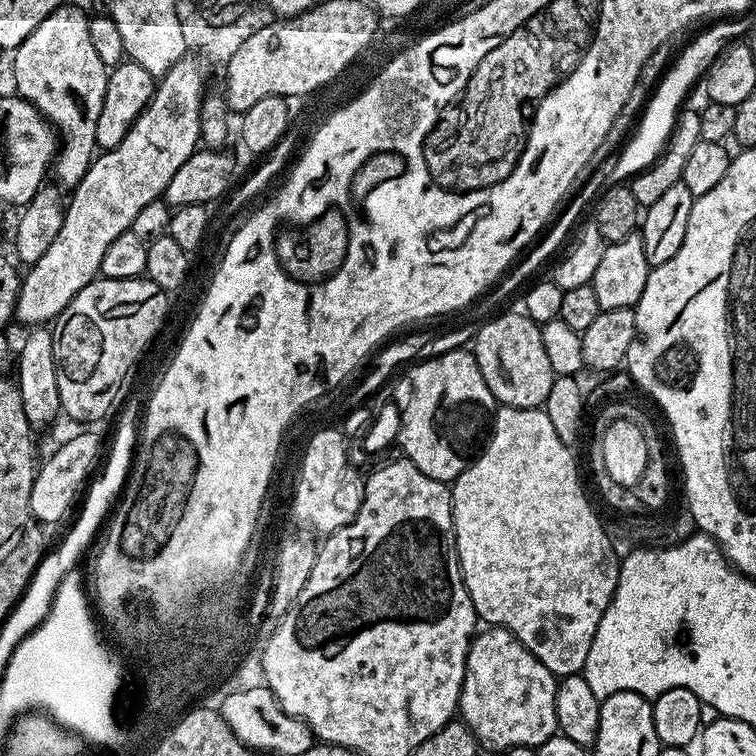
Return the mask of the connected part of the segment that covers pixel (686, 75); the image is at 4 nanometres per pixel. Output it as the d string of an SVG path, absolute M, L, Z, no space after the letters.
M744 22L718 24L696 37L683 50L672 68L665 74L657 86L654 96L649 100L648 106L644 110L638 128L619 156L611 174L604 181L607 187L612 187L631 179L637 172L647 168L657 159L671 139L672 131L676 125L676 118L679 116L681 106L683 105L682 100L685 98L694 80L699 74L701 77L703 71L722 53L731 40L741 37L749 31L749 28L750 26L747 26Z

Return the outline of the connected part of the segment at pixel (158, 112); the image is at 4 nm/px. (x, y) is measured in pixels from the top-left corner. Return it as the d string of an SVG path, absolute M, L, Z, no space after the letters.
M184 55L165 76L159 77L156 92L134 122L134 126L130 126L126 138L122 138L118 146L101 151L93 159L84 177L71 189L70 199L64 209L62 230L58 230L58 238L50 242L50 250L46 250L46 254L42 254L42 258L38 258L38 262L31 265L21 279L15 319L21 320L24 326L44 326L55 321L60 311L87 284L97 279L102 254L106 254L106 246L110 246L110 242L114 242L118 234L131 229L134 218L138 217L138 212L144 206L163 197L170 178L178 174L178 166L182 166L182 162L186 162L186 158L190 158L192 153L197 151L201 143L200 107L209 81L207 66L196 56L199 55Z

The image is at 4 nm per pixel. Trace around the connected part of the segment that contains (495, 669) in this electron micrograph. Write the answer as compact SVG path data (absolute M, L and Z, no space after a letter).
M485 627L477 631L468 647L459 719L475 734L477 745L497 748L497 753L514 746L537 749L558 732L557 683L557 677L510 630Z

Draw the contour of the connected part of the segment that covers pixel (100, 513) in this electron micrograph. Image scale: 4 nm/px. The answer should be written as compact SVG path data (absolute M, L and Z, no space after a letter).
M132 402L121 414L106 466L102 474L96 480L94 478L91 481L91 484L93 483L92 486L90 484L87 487L85 496L83 497L83 500L85 500L80 516L67 534L64 542L57 547L56 551L62 555L60 562L67 562L71 568L77 565L77 559L81 556L82 552L93 538L102 520L104 519L105 521L107 519L114 501L123 491L123 487L127 483L127 477L134 459L134 449L138 438L138 417L140 410L137 410L137 408L137 404Z

